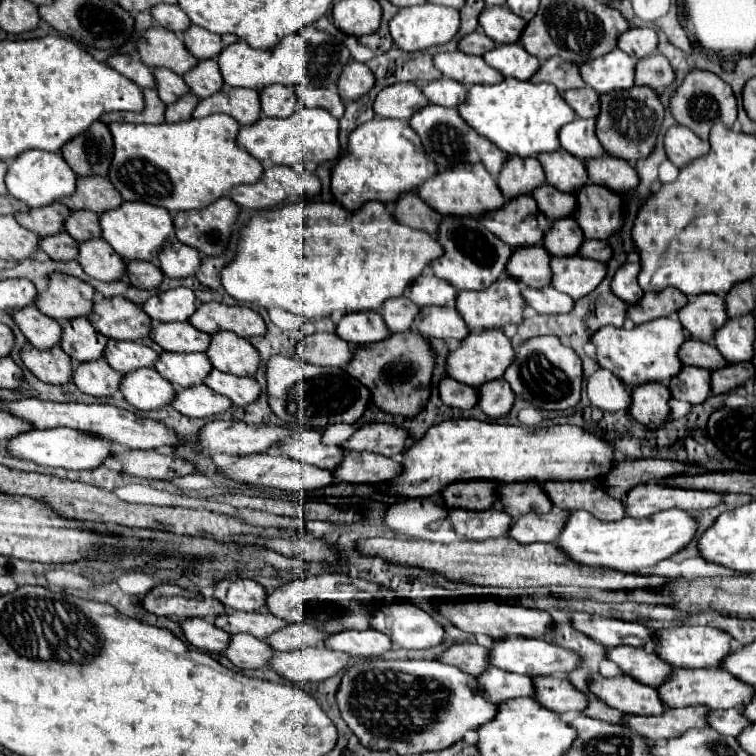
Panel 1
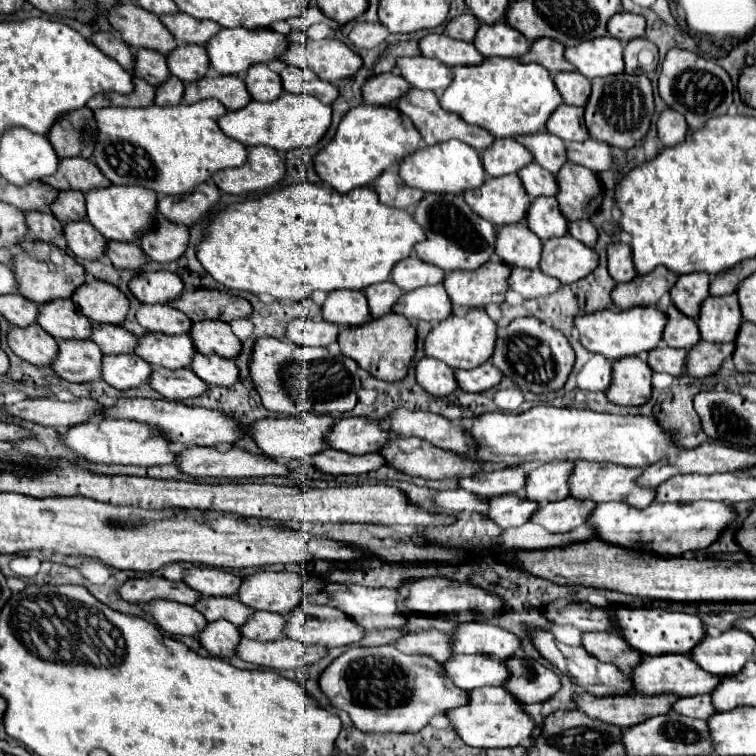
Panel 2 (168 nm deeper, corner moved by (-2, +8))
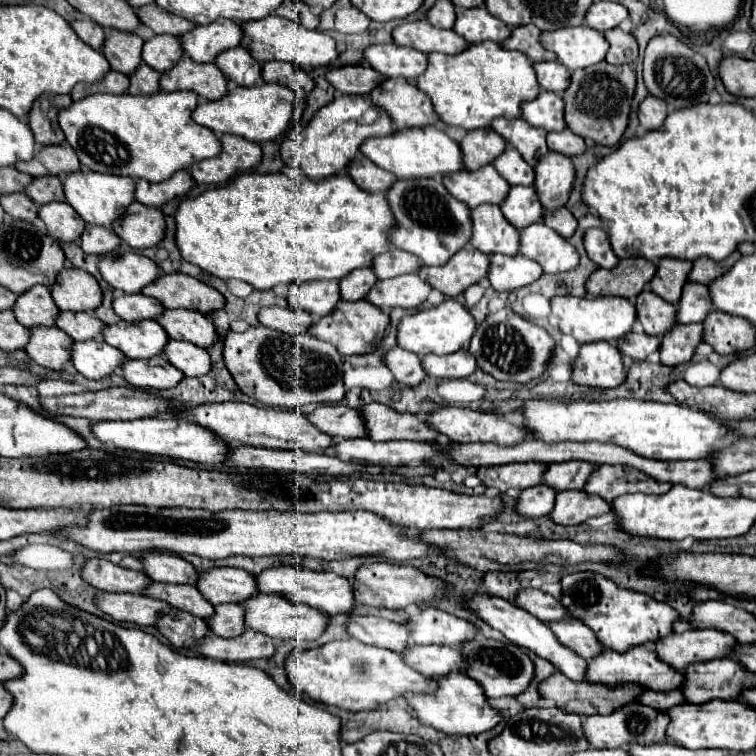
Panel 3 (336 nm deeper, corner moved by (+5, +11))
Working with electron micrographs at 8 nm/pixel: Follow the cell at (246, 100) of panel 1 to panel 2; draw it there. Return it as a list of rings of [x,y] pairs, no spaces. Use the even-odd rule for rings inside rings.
[[[220,75],[220,77],[202,77],[194,83],[184,85],[184,103],[196,103],[206,97],[218,99],[228,111],[242,109],[248,105],[250,95],[244,87],[244,81],[236,75]]]

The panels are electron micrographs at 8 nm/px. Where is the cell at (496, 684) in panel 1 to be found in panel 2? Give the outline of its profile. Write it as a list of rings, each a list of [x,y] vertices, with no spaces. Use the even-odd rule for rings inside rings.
[[[452,655],[442,667],[448,679],[466,691],[484,685],[502,685],[502,681],[508,679],[504,663],[490,659],[488,655]]]

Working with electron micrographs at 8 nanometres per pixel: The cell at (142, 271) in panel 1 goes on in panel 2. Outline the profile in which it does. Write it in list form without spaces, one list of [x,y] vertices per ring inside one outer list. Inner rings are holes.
[[[110,243],[106,245],[106,257],[118,269],[138,271],[144,265],[144,251],[140,251],[138,243]]]

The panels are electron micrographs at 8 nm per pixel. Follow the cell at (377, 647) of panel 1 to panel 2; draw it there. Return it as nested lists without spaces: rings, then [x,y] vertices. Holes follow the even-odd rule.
[[[302,599],[302,603],[284,617],[284,635],[306,645],[320,645],[326,649],[348,647],[364,637],[364,629],[342,611],[328,607],[318,613],[318,605],[308,599]]]

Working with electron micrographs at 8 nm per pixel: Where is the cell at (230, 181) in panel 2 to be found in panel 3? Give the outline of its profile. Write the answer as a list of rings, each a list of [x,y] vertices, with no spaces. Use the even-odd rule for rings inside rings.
[[[223,136],[221,138],[223,152],[215,158],[195,162],[191,166],[191,176],[199,184],[227,184],[237,174],[251,172],[261,162],[261,146],[257,142],[249,142],[241,136]]]

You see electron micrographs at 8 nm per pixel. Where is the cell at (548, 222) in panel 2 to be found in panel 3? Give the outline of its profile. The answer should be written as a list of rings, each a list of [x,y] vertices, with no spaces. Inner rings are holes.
[[[511,186],[511,192],[501,204],[503,216],[515,226],[525,228],[535,222],[543,222],[543,208],[537,200],[537,192],[531,186]]]

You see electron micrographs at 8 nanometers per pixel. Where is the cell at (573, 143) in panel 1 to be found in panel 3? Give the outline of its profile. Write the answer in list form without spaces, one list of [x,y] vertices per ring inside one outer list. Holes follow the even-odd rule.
[[[543,90],[537,96],[537,100],[523,104],[521,116],[537,128],[545,128],[547,132],[561,132],[567,128],[563,106],[565,106],[565,102],[561,100],[559,94]]]

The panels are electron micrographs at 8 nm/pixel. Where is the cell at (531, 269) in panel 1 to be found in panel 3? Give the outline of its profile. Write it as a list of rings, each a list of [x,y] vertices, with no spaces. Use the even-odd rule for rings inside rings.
[[[483,204],[481,208],[471,210],[473,220],[473,238],[471,244],[493,256],[493,254],[505,254],[505,256],[517,256],[519,254],[519,230],[513,228],[501,210],[491,204]]]

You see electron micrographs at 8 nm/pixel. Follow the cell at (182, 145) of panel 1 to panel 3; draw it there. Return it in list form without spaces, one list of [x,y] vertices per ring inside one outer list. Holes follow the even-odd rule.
[[[189,90],[157,92],[153,96],[91,94],[59,112],[59,126],[81,164],[93,172],[161,182],[195,162],[221,152],[219,138],[193,120],[199,96]]]

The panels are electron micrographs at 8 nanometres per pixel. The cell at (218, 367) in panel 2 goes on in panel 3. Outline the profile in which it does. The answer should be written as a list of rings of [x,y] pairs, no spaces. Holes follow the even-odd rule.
[[[169,340],[165,356],[185,376],[205,376],[205,372],[209,372],[209,354],[195,344],[183,340]]]

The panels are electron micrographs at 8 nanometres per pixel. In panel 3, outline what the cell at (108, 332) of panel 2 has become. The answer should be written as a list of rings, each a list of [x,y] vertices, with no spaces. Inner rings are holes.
[[[61,312],[57,318],[57,326],[69,336],[73,336],[73,340],[99,338],[105,328],[99,318],[89,316],[87,312]]]

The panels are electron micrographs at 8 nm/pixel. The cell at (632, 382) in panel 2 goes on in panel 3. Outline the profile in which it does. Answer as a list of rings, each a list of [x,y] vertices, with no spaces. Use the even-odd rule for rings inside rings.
[[[593,342],[581,346],[573,368],[573,380],[577,384],[589,388],[617,388],[625,382],[625,376],[623,354],[615,344]]]

